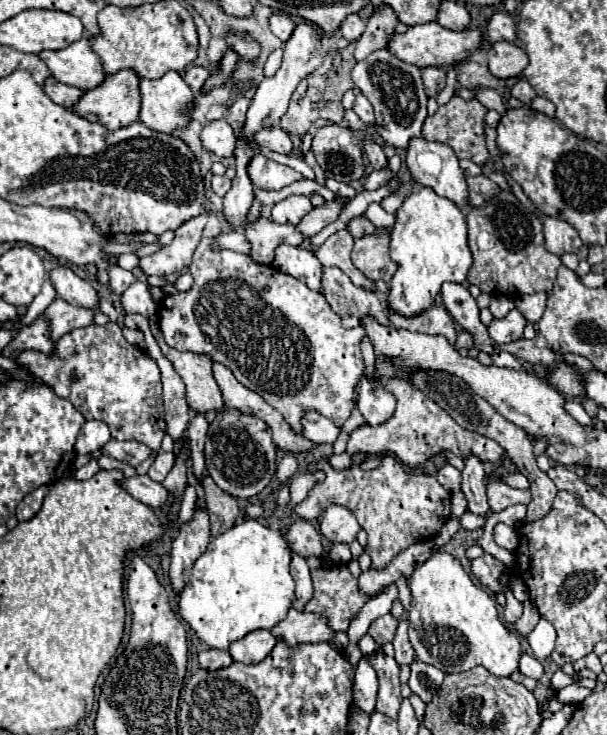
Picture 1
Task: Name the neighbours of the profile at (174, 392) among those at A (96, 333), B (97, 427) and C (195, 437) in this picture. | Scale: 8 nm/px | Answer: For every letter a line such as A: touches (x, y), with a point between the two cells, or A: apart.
A: touches (161, 387)
B: apart
C: touches (187, 426)

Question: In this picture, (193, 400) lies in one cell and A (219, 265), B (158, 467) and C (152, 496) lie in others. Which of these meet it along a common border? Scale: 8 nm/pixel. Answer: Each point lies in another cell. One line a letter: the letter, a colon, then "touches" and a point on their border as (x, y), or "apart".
A: touches (174, 347)
B: apart
C: apart

